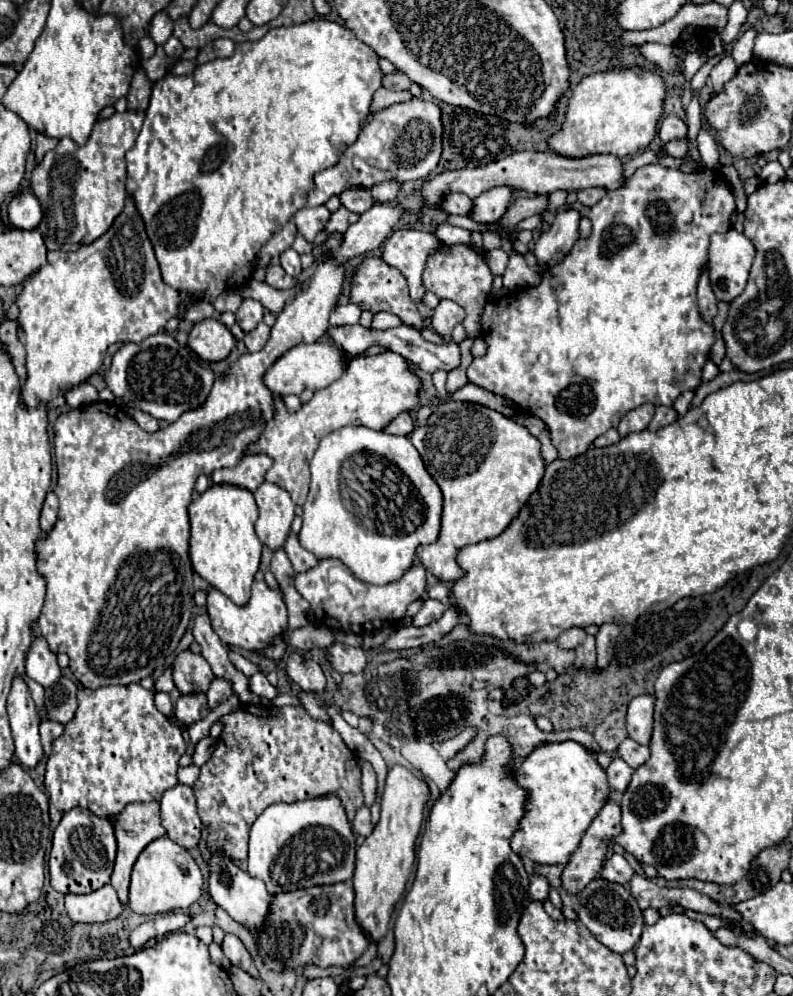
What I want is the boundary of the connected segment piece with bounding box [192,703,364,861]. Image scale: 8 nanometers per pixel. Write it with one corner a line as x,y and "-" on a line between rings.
240,705
236,711
220,719
224,723
222,735
210,761
200,769
200,777
194,783
194,795
198,801
198,815
204,825
210,827
208,847
220,847
236,861
244,861
248,853
248,835
256,817
272,803
294,803
316,795
334,793
344,803
348,819
354,819
356,809
364,803
360,789
360,767
356,755
344,745
340,733
328,723
314,721
302,707
272,707
272,705

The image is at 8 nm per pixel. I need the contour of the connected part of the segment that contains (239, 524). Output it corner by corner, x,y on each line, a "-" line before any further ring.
220,483
210,485
190,505
190,559
194,571
204,577
212,587
228,595
236,605
250,599
250,587
260,563
262,543
254,533
258,519
258,505
252,491

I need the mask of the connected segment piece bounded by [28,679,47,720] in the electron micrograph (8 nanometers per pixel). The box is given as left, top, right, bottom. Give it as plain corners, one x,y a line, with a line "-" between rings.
28,679
28,687
30,687
30,693
32,693
32,697
34,697
34,703
38,709
40,719
47,719
47,713
44,705
44,687
40,687
38,683
32,683
30,679

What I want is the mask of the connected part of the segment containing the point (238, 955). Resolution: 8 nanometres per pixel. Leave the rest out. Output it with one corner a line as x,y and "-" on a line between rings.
226,935
222,941
222,951
224,955
232,961
232,965
238,965
240,969
244,969
248,975
258,977
258,969
254,965
254,959
250,957
250,953
246,951
246,947
242,945
242,941
236,935

